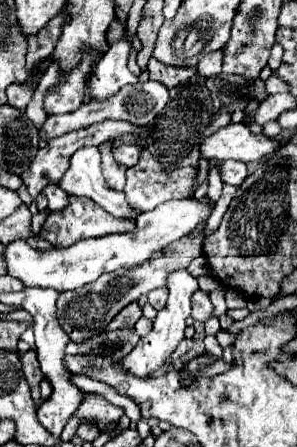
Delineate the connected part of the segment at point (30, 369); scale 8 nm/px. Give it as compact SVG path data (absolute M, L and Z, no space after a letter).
M30 349L26 351L24 355L20 355L22 359L22 369L24 369L24 375L26 375L26 381L30 383L30 387L38 385L42 379L38 379L38 357L36 357L36 351Z

